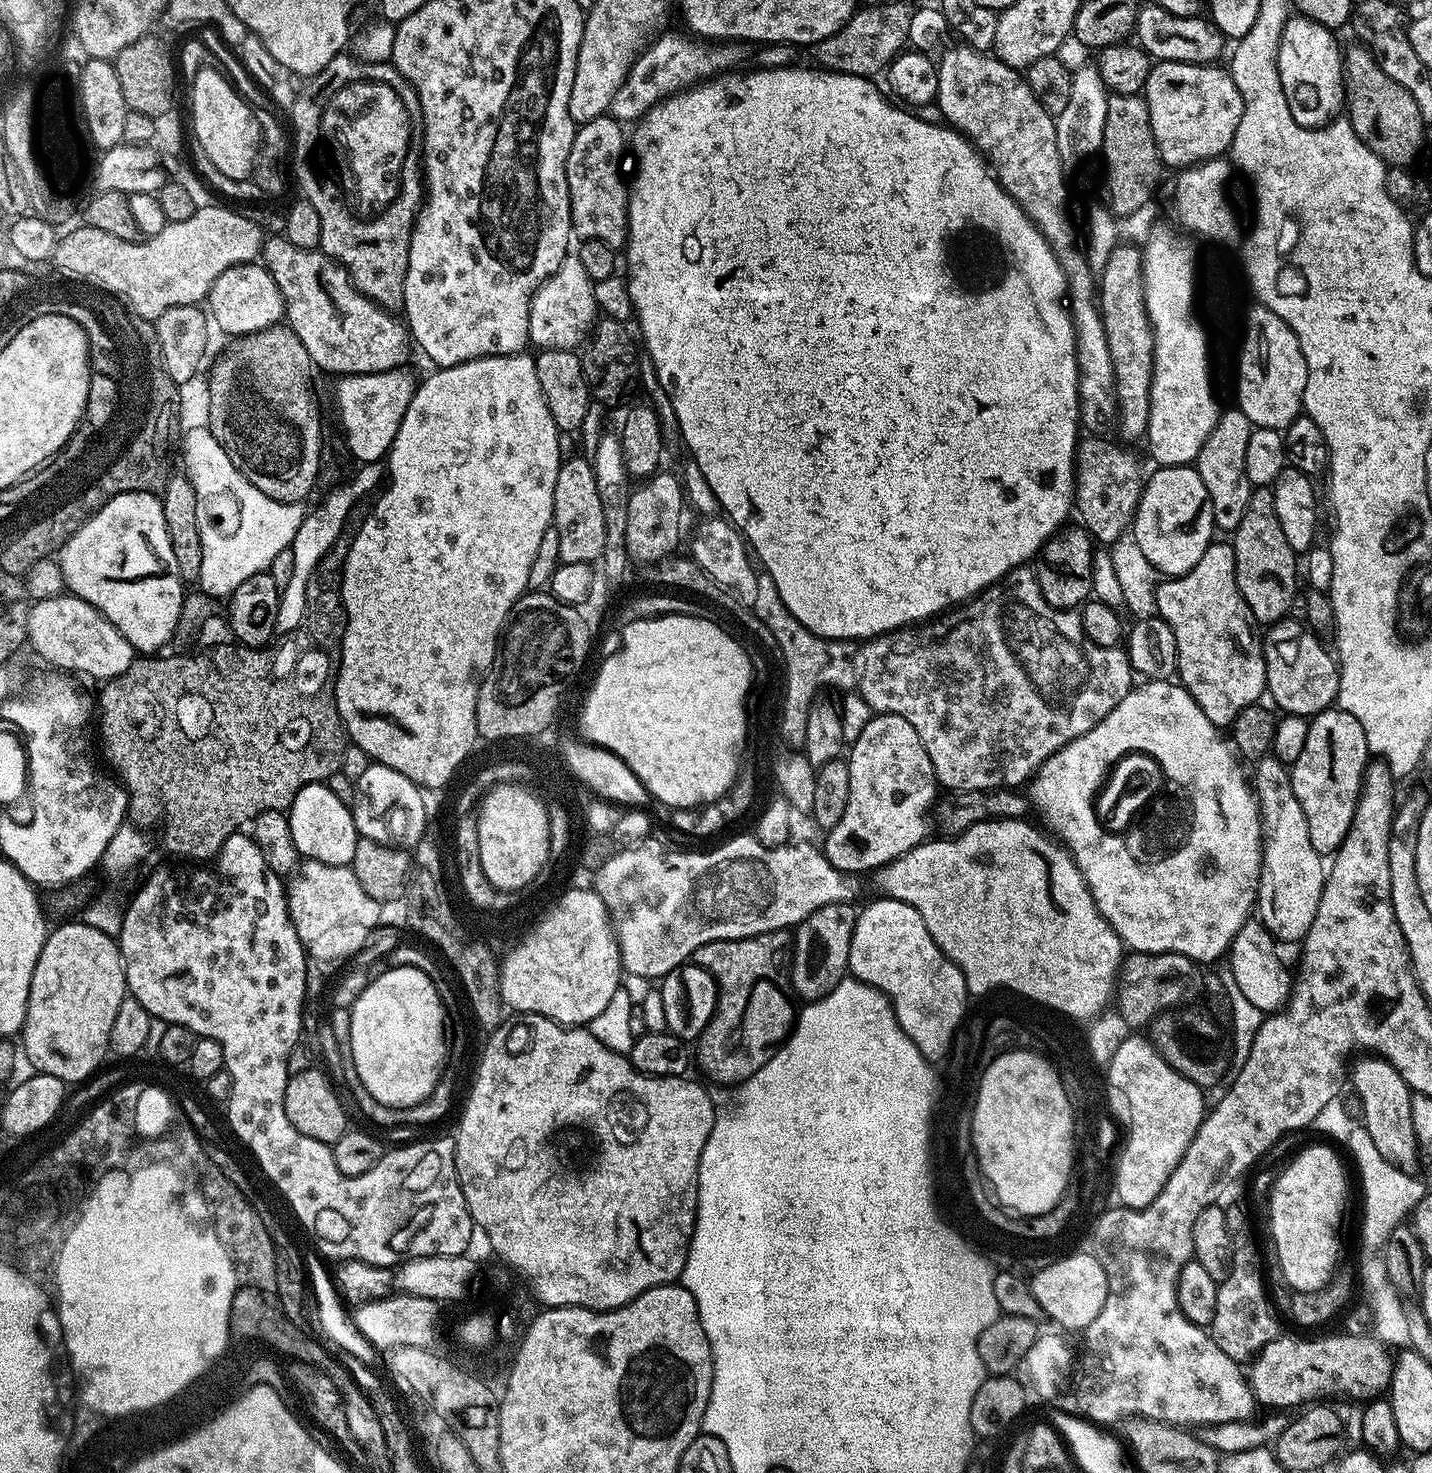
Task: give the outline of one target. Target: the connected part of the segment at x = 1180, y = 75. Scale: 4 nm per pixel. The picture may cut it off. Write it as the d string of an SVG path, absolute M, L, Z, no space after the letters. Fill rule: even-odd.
M1161 60L1153 63L1148 80L1144 83L1143 97L1146 102L1146 106L1150 110L1150 126L1152 127L1152 133L1154 134L1154 142L1156 143L1156 149L1160 151L1160 159L1165 165L1168 164L1175 170L1183 170L1191 168L1192 165L1201 163L1206 160L1214 160L1219 157L1223 157L1225 153L1232 147L1232 139L1234 134L1238 130L1238 122L1242 122L1242 110L1244 109L1244 103L1242 102L1242 94L1238 90L1238 86L1234 82L1231 71L1225 70L1224 72L1220 66L1209 66L1207 64L1183 64L1177 60Z

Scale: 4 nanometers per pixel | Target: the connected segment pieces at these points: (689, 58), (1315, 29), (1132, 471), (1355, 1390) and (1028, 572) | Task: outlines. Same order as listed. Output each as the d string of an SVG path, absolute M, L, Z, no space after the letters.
M668 30L657 35L656 39L649 43L628 71L628 77L618 90L618 94L614 94L611 115L621 122L639 121L645 112L665 96L692 83L739 69L747 65L744 64L747 60L753 59L753 45L743 40L717 40L687 35Z
M1299 14L1289 15L1284 24L1280 45L1276 48L1276 69L1282 82L1282 90L1286 94L1290 114L1294 118L1294 122L1298 122L1298 126L1303 128L1323 128L1345 111L1344 57L1336 36L1337 33L1333 29Z
M1088 434L1085 437L1085 440L1083 437L1076 446L1074 512L1075 515L1080 515L1079 523L1086 529L1093 541L1104 546L1111 546L1120 535L1129 531L1132 518L1136 515L1136 507L1140 501L1140 489L1142 487L1137 465L1138 460L1137 457L1134 458L1128 453L1131 451L1127 447L1121 446L1119 443L1116 443L1117 445L1111 444L1110 441L1104 440L1108 438L1103 435Z
M1281 1334L1256 1353L1250 1364L1250 1383L1253 1396L1268 1410L1299 1409L1309 1402L1327 1401L1327 1396L1367 1402L1383 1397L1391 1389L1393 1363L1389 1346L1372 1334L1316 1336L1313 1340Z
M1028 566L1013 568L998 583L991 584L980 595L973 596L971 600L927 622L898 628L885 636L874 636L871 640L863 641L856 653L856 679L861 698L873 708L873 713L889 712L901 716L906 718L906 722L910 722L910 726L914 726L914 730L918 730L918 738L922 738L922 746L926 746L926 754L930 754L937 785L941 789L952 788L953 793L987 793L989 790L1012 790L1020 786L1016 785L1020 783L1023 785L1036 769L1043 766L1046 758L1053 756L1062 746L1074 742L1074 738L1098 726L1098 722L1102 722L1102 718L1106 718L1106 714L1110 714L1110 710L1114 710L1114 706L1118 706L1118 702L1122 702L1122 698L1126 698L1126 694L1132 691L1132 678L1134 671L1127 651L1120 646L1099 648L1097 644L1090 642L1080 621L1079 611L1050 606L1050 602L1046 602L1042 594L1040 583L1036 581L1035 571Z

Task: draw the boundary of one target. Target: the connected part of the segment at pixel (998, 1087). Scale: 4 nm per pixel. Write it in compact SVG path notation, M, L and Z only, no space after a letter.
M1007 1056L1000 1064L990 1066L988 1080L977 1090L972 1114L972 1152L977 1156L983 1178L990 1185L995 1199L1005 1209L1021 1217L1032 1217L1051 1210L1052 1200L1060 1200L1067 1190L1064 1176L1068 1176L1069 1116L1068 1104L1056 1076L1033 1056Z

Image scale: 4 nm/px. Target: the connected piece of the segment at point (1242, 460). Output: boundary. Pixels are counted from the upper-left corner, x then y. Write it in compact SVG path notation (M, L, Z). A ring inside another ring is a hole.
M1238 406L1225 407L1216 420L1210 438L1196 455L1194 467L1206 486L1208 501L1212 507L1212 523L1225 534L1235 532L1242 514L1246 514L1246 502L1250 502L1253 485L1246 478L1246 442L1250 442L1253 425Z

